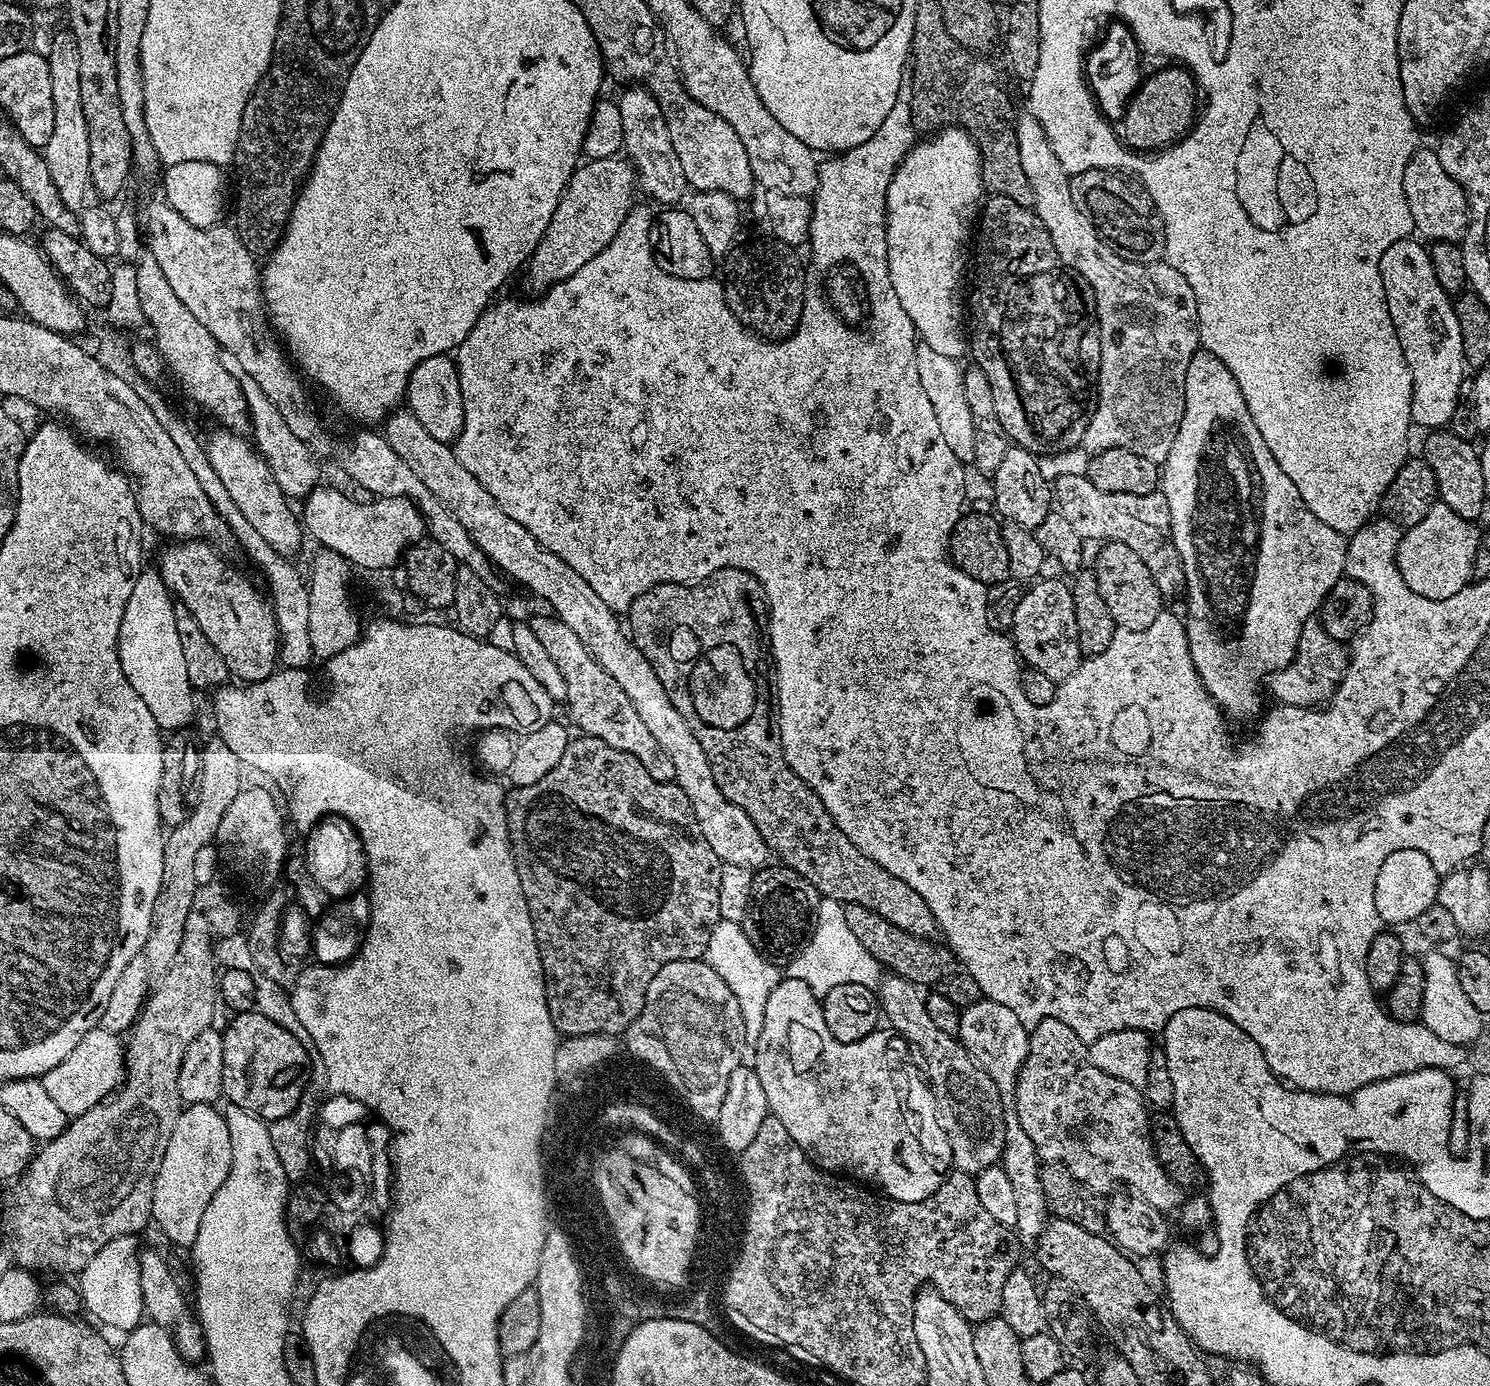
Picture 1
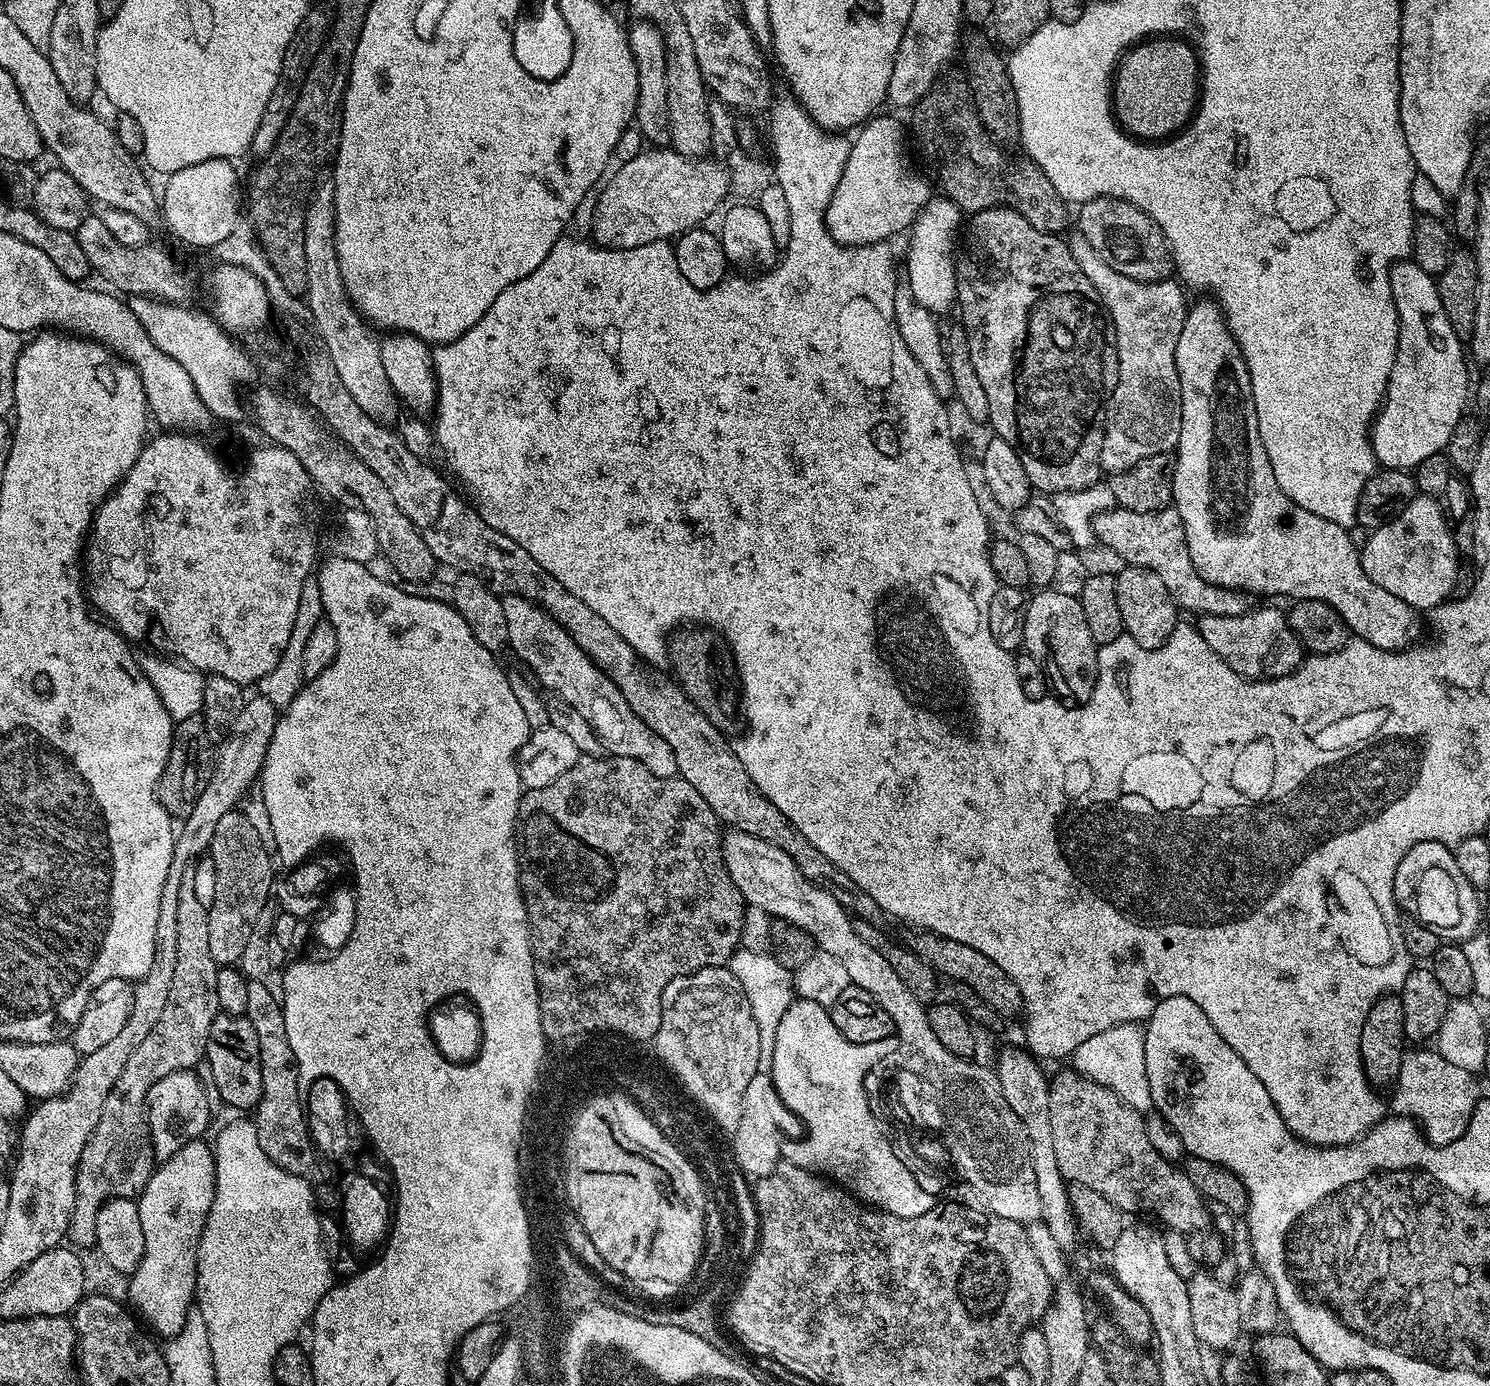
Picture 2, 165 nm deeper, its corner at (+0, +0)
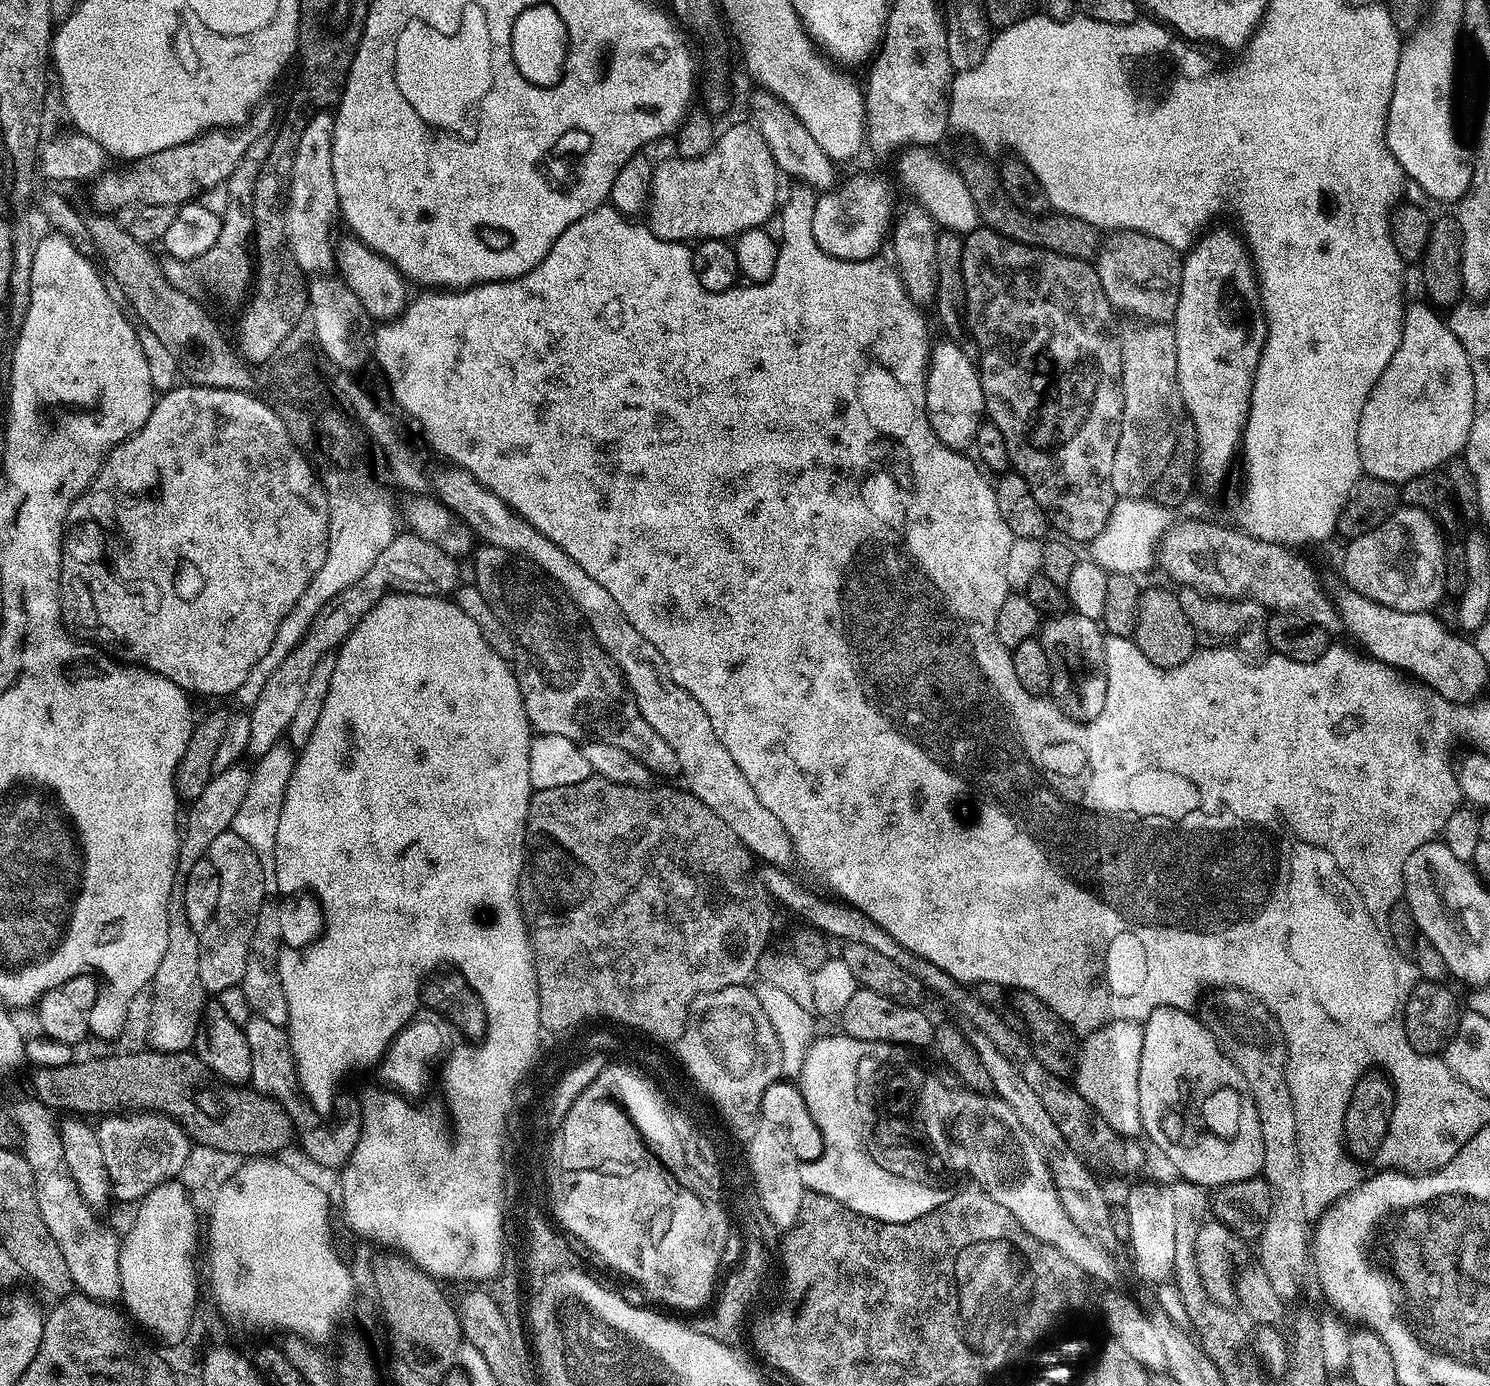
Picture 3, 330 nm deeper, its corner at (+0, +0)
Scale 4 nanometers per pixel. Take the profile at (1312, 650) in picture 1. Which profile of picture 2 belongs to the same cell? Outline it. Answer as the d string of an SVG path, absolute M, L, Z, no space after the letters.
M1260 608L1249 610L1243 616L1202 616L1198 627L1206 646L1245 680L1273 680L1288 676L1300 667L1306 656L1306 649L1288 624L1285 609Z

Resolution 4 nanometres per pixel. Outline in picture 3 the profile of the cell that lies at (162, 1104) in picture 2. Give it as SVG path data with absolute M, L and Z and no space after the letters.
M129 1111L127 1114L108 1114L101 1120L104 1121L98 1124L96 1133L98 1142L102 1142L102 1162L108 1171L108 1180L112 1184L112 1196L115 1199L139 1202L147 1192L179 1177L183 1172L188 1156L184 1136L176 1125L168 1123L168 1120L157 1119L157 1112Z

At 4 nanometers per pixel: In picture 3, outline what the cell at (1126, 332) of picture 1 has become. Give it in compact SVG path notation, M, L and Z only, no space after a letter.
M1140 322L1137 328L1126 331L1120 337L1122 350L1122 430L1118 434L1118 450L1114 450L1114 470L1110 470L1110 482L1114 482L1117 497L1147 497L1152 484L1166 466L1174 446L1178 442L1178 430L1185 419L1184 403L1178 386L1178 354L1176 333L1164 322Z

